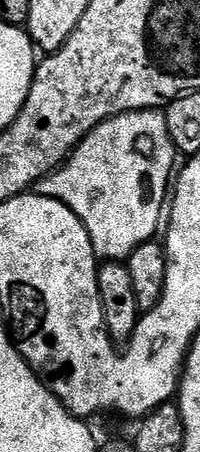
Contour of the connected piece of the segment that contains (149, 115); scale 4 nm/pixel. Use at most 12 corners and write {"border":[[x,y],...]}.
{"border":[[159,109],[107,118],[48,175],[97,259],[157,237],[178,159]]}

